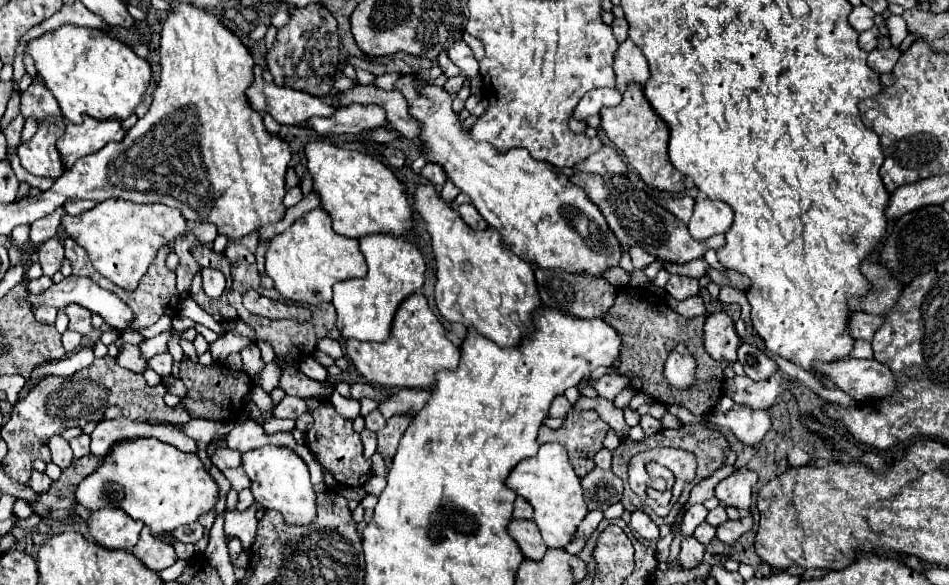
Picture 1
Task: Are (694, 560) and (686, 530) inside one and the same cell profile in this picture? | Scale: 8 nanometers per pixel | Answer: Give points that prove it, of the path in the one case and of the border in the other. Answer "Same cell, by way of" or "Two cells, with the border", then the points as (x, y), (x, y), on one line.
Two cells, with the border (678, 567), (677, 556), (680, 552), (681, 544), (685, 541), (685, 538), (688, 538), (689, 536), (693, 535)

